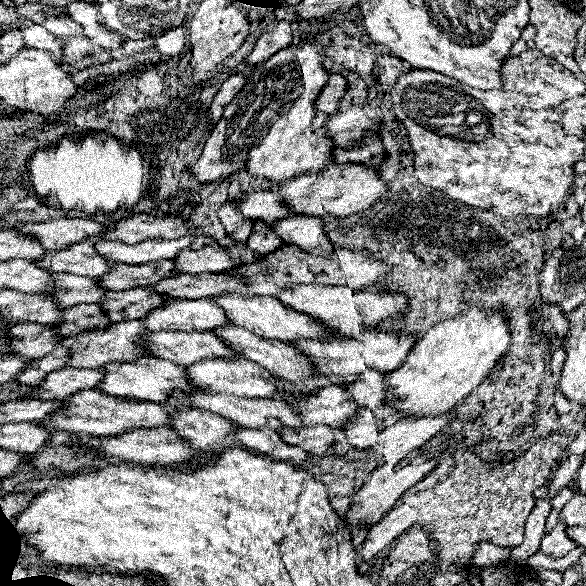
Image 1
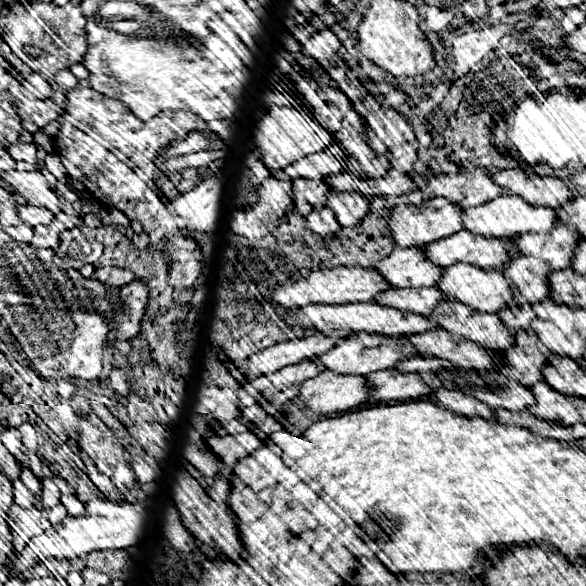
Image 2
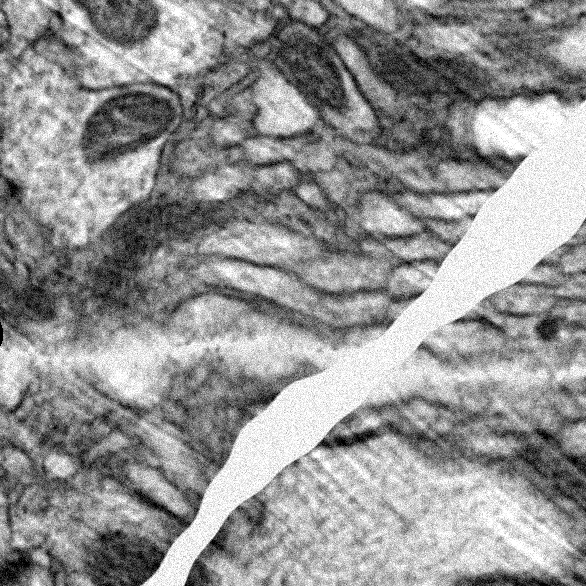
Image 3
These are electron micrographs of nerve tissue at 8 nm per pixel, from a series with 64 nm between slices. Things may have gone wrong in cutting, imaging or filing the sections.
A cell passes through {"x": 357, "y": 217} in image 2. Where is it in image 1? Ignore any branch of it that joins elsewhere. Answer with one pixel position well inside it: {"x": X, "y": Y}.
{"x": 236, "y": 227}

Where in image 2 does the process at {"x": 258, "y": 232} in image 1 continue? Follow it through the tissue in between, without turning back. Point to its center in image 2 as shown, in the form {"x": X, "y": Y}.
{"x": 322, "y": 222}

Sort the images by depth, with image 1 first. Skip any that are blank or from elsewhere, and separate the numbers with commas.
1, 3, 2

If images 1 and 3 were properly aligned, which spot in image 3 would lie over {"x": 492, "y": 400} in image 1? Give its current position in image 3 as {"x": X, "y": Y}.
{"x": 79, "y": 408}

